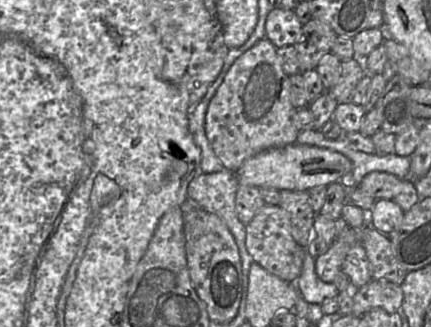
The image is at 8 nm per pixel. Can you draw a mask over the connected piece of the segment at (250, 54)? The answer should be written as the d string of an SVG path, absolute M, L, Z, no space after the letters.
M263 38L238 57L212 97L205 116L206 137L225 169L236 172L245 160L261 151L296 143L299 130L293 124L296 109L290 100L290 80L281 66L277 48Z

